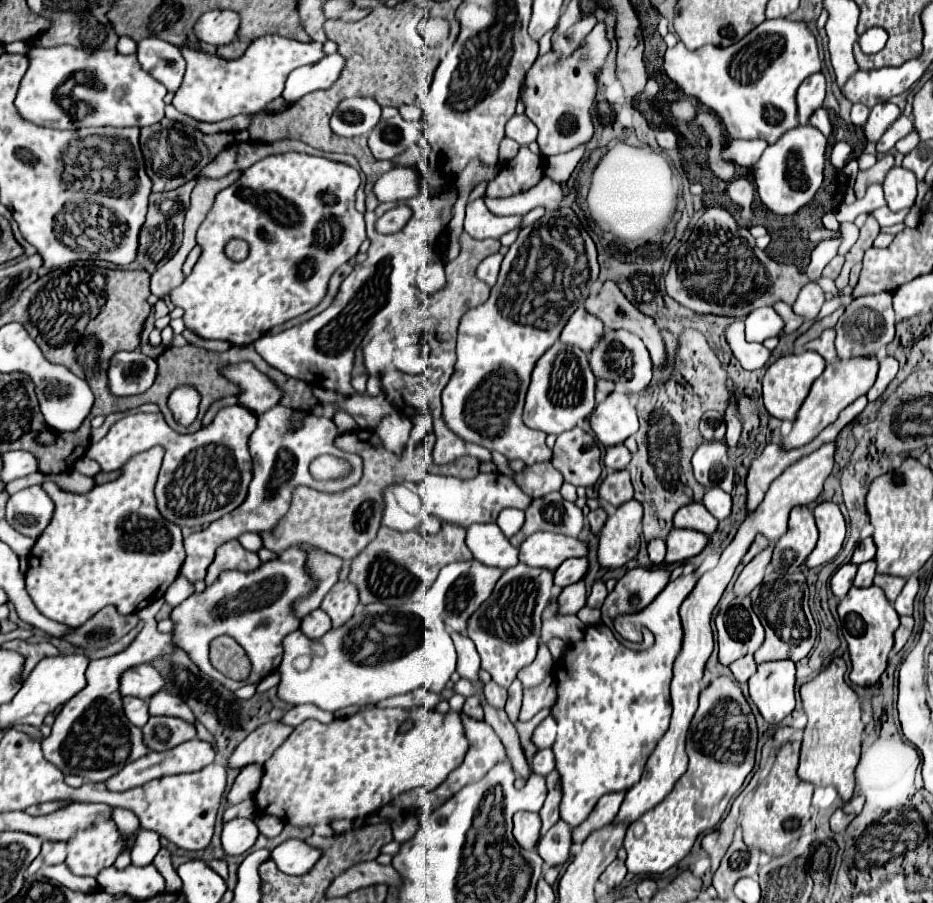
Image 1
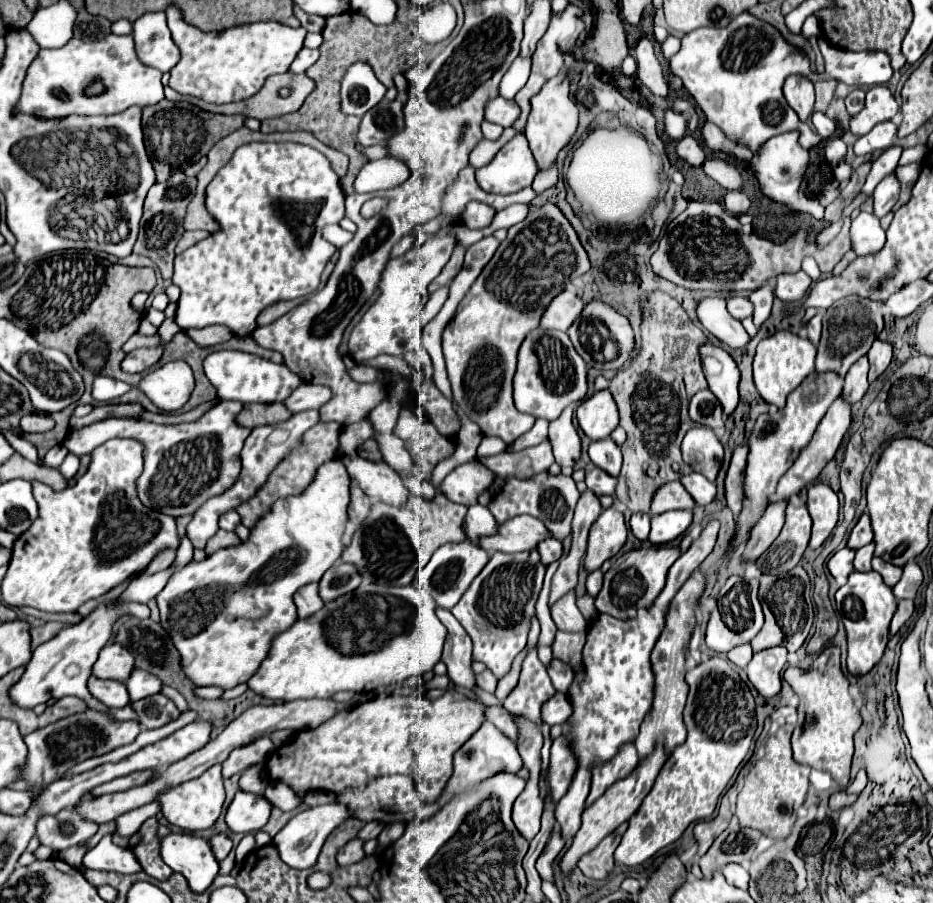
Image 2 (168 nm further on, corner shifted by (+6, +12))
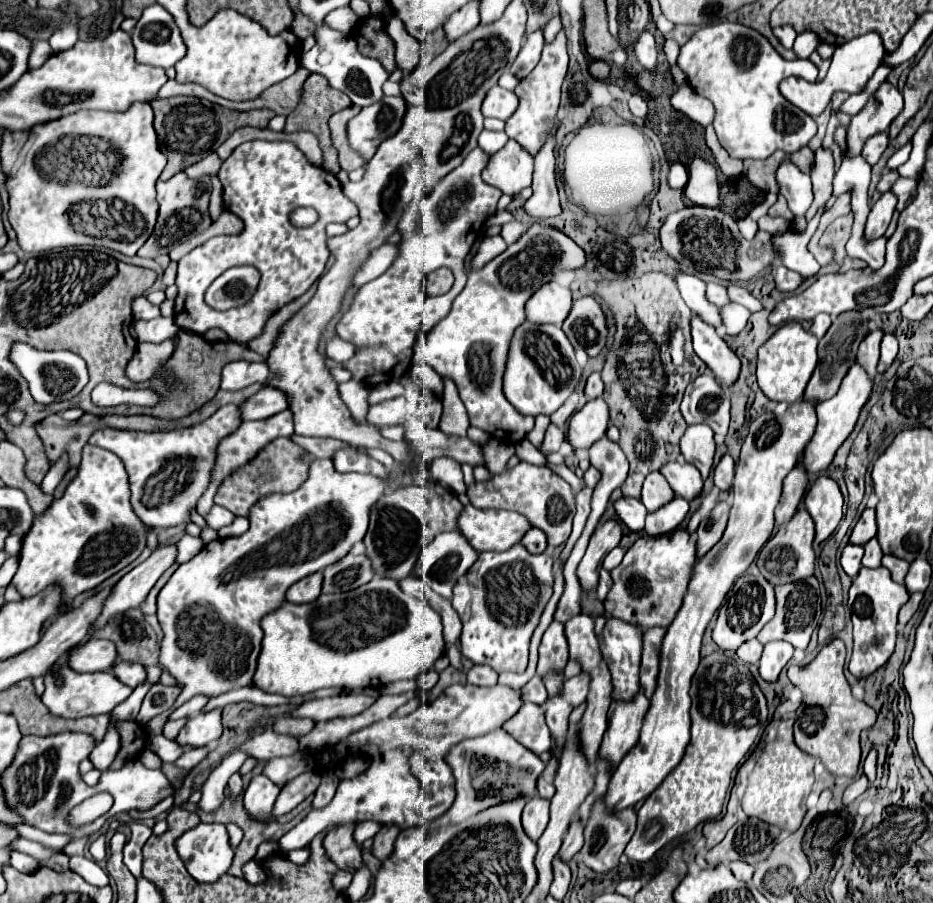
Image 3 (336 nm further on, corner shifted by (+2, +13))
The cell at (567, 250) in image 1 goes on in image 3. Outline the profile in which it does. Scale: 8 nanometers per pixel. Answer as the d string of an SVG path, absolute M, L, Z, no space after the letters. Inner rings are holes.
M535 223L517 243L509 245L481 269L467 269L467 285L455 297L451 311L421 339L417 337L413 363L427 363L439 375L455 381L471 425L495 439L519 443L533 429L533 417L521 415L503 397L503 365L511 333L525 321L523 305L539 285L551 279L555 261L563 261L563 257L581 257L581 263L585 263L583 249L567 235Z

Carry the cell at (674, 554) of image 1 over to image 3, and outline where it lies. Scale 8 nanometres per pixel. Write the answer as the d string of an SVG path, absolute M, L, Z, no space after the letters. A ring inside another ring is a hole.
M675 497L667 505L663 505L661 509L647 515L645 533L647 535L661 535L661 533L669 533L669 531L677 529L679 523L685 519L687 511L689 511L689 503L683 497Z

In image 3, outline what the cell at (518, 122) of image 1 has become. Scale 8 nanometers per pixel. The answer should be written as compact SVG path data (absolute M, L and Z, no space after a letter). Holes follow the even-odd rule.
M499 85L491 87L483 99L483 115L485 117L495 117L495 119L501 119L501 121L507 121L517 109L517 97L513 91L509 89L503 89Z

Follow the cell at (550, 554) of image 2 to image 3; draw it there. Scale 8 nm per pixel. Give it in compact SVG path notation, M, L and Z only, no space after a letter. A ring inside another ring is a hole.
M531 527L531 529L523 535L521 545L523 545L529 553L543 553L543 551L545 551L545 547L547 547L547 541L545 541L545 537L543 537L541 529Z

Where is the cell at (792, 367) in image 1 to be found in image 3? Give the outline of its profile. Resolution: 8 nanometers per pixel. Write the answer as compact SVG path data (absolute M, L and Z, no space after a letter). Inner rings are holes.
M785 323L759 349L757 381L763 393L773 401L795 403L803 397L803 389L817 365L817 337L801 327L801 323Z

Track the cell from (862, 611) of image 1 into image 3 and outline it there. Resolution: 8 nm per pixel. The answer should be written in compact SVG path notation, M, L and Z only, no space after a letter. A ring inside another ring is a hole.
M861 567L859 575L853 579L853 585L849 589L849 609L853 615L853 653L849 661L849 671L855 677L869 677L875 673L881 665L889 661L895 649L895 637L897 637L897 613L901 605L905 605L909 599L909 593L905 585L899 585L891 579L889 569L877 567L867 569Z

